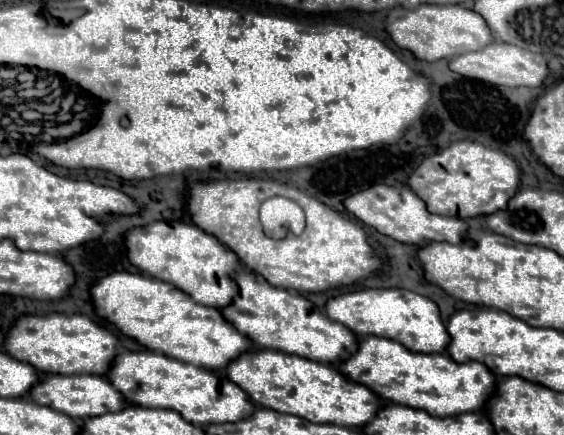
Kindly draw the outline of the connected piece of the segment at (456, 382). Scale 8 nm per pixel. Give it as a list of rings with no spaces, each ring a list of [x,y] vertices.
[[[364,337],[358,351],[338,367],[354,383],[362,383],[382,399],[428,411],[434,417],[450,417],[472,411],[482,411],[496,393],[496,375],[478,361],[456,363],[444,353],[416,353],[398,341],[384,337]]]

